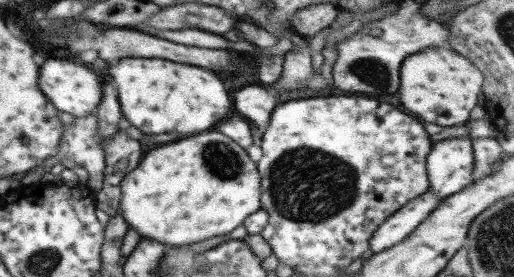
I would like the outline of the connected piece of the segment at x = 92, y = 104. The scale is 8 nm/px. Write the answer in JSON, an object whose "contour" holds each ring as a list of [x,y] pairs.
{"contour":[[[46,60],[38,70],[38,88],[56,110],[68,112],[74,117],[89,115],[96,110],[101,98],[100,82],[94,72],[66,60]]]}

